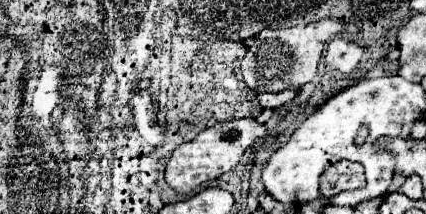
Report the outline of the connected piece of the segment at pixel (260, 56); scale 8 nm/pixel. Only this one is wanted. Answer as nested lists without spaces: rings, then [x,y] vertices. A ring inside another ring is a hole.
[[[317,21],[317,23],[287,27],[287,29],[261,31],[257,35],[255,51],[249,51],[249,55],[243,57],[243,69],[247,69],[245,77],[249,81],[249,87],[257,93],[263,93],[259,95],[261,107],[277,109],[289,103],[297,95],[295,91],[299,91],[305,83],[309,83],[315,77],[319,57],[327,41],[339,35],[345,35],[345,25],[339,21]],[[285,89],[293,89],[293,91],[285,91]]]

